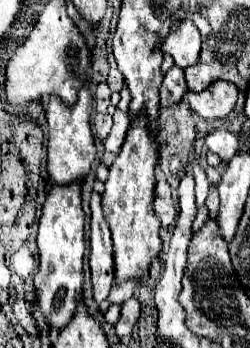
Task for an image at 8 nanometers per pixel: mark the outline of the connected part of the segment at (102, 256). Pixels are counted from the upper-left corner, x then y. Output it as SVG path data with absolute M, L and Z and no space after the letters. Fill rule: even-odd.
M92 192L92 232L90 232L90 270L92 270L92 286L94 286L94 300L102 304L110 288L114 284L114 260L112 260L112 238L110 228L102 212L100 194Z

